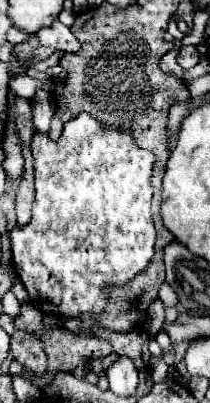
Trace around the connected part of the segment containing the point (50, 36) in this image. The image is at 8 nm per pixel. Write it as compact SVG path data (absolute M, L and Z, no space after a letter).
M53 19L49 27L41 27L37 31L37 39L43 47L51 47L57 51L79 51L81 43L75 39L69 27L65 27L59 19Z

